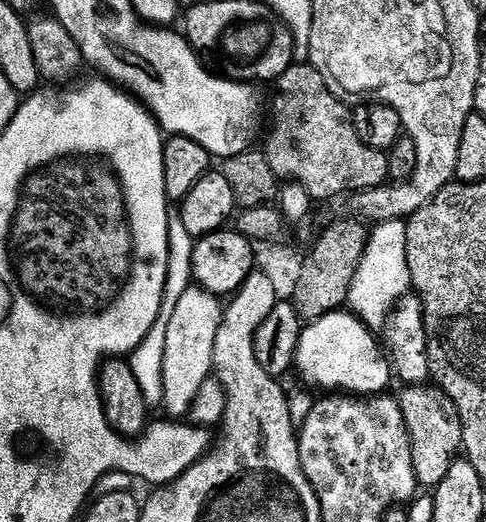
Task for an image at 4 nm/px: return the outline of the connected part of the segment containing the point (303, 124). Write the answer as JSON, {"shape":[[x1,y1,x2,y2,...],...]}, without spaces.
{"shape":[[293,62,291,67,275,80,276,96,272,99,272,128,268,131,268,144,262,147,274,169,276,178,281,181,300,183,302,189,313,201,336,199,339,195,355,196,361,191,372,191,375,187,389,182,388,156,385,152,367,147,354,129,352,111,343,103,345,100,330,86,327,79,311,62]]}

